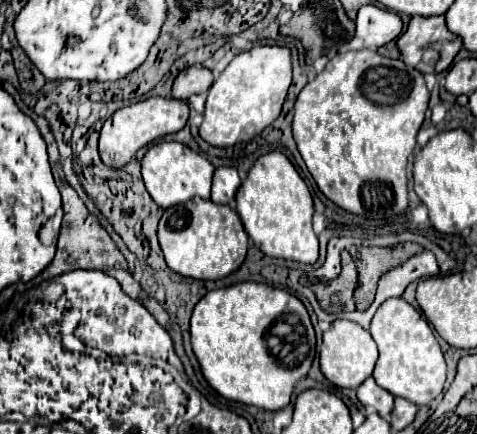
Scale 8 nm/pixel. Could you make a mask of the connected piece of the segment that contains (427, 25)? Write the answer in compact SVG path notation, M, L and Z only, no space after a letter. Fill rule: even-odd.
M414 16L408 24L408 30L398 38L398 48L404 54L408 66L418 68L420 72L444 72L454 56L460 52L460 36L446 30L444 16ZM432 52L432 60L424 60L424 54Z

